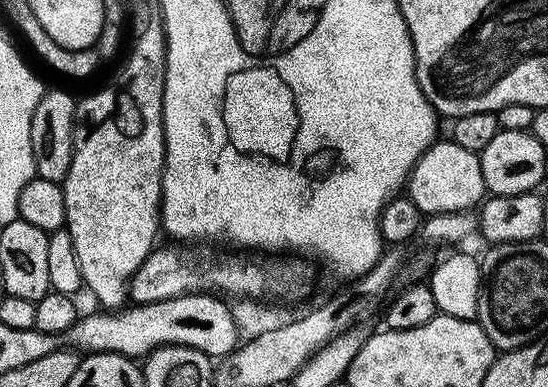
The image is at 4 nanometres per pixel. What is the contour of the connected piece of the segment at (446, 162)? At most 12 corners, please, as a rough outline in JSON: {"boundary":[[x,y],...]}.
{"boundary":[[452,140],[419,156],[407,197],[425,216],[481,206],[480,153]]}

